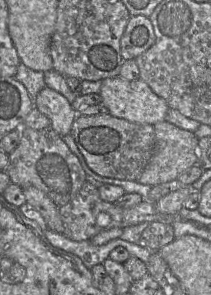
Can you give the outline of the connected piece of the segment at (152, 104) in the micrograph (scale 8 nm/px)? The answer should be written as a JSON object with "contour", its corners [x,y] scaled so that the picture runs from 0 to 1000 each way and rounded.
{"contour":[[[578,261],[493,268],[479,275],[469,322],[479,356],[498,363],[512,386],[630,417],[730,424],[787,410],[787,386],[806,369],[787,342],[735,319],[668,268],[626,275]]]}

